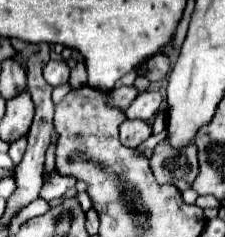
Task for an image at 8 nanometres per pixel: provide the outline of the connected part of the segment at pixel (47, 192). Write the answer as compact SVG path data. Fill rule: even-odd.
M55 170L47 180L44 180L39 197L50 202L57 199L57 197L63 196L69 187L73 187L77 183L75 179L69 179L66 187L63 187L61 186L61 179L61 175Z

